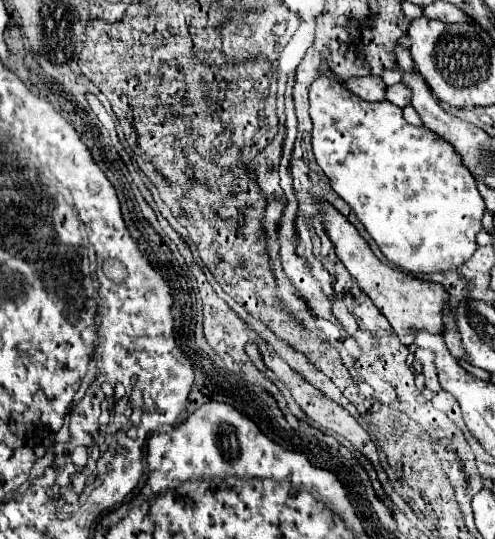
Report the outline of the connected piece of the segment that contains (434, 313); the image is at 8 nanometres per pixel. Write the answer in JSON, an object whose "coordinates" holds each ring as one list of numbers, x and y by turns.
{"coordinates":[[324,202,322,210,324,210,324,226,336,248,338,258,342,260,346,270,358,280,360,288,368,294,368,298,388,318,388,322,396,330,400,342,412,344,418,330,428,330,432,334,444,334,446,328,444,328,444,320,442,320,442,310,450,300,450,294,444,290,444,286,414,278,398,268,390,268,390,266,382,264,370,250,368,242,358,234,358,230,336,208,332,208]]}

